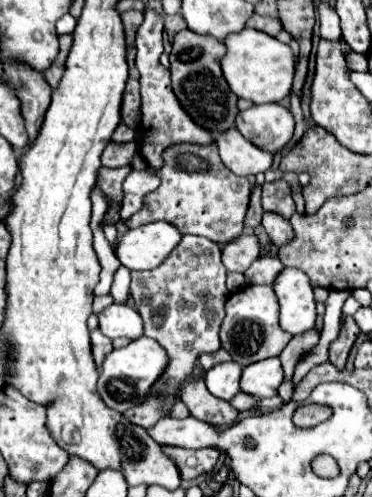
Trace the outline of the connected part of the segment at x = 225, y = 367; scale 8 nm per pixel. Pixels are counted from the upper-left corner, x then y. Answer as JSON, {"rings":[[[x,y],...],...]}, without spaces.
{"rings":[[[236,362],[216,364],[206,372],[206,386],[216,398],[230,400],[240,390],[240,374],[242,366]]]}

